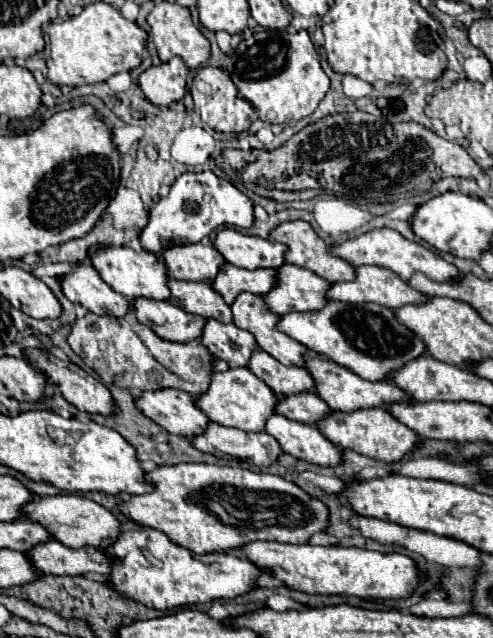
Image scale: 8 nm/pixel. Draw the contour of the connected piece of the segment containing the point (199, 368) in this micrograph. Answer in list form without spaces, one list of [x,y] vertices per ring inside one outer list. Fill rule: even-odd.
[[[87,314],[77,318],[69,344],[83,362],[93,368],[105,384],[115,384],[127,390],[163,390],[177,388],[193,396],[203,394],[209,388],[213,376],[215,356],[201,342],[177,344],[159,338],[149,326],[135,318],[115,318]]]

